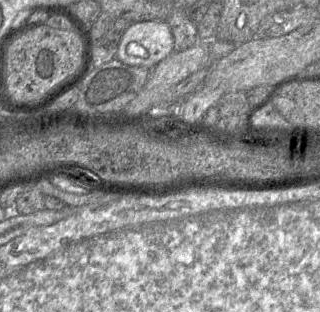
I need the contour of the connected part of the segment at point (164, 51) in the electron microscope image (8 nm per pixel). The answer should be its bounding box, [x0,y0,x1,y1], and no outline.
[115,21,174,68]

